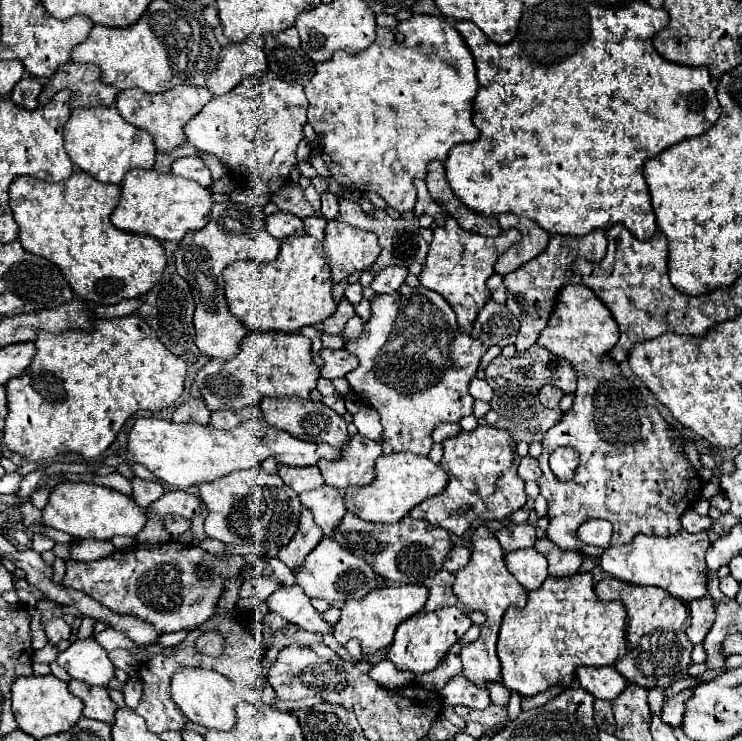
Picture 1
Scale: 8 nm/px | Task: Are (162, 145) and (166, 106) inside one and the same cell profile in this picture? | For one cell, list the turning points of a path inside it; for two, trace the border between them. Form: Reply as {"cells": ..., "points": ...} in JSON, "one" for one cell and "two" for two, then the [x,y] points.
{"cells":"one","points":[[159,126]]}

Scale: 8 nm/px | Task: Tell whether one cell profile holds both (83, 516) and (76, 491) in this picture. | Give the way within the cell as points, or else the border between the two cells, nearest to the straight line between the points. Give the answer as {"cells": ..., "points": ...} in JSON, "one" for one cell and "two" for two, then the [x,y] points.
{"cells":"one","points":[[79,504]]}

